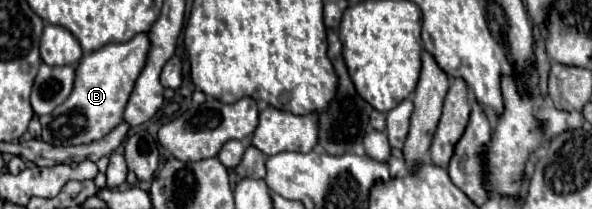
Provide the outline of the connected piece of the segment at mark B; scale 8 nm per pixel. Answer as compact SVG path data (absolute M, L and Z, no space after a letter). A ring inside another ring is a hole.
M136 34L130 42L108 44L86 54L76 66L76 82L72 94L52 112L52 118L42 118L42 140L54 146L88 144L104 138L122 122L124 108L136 78L148 58L148 34Z

